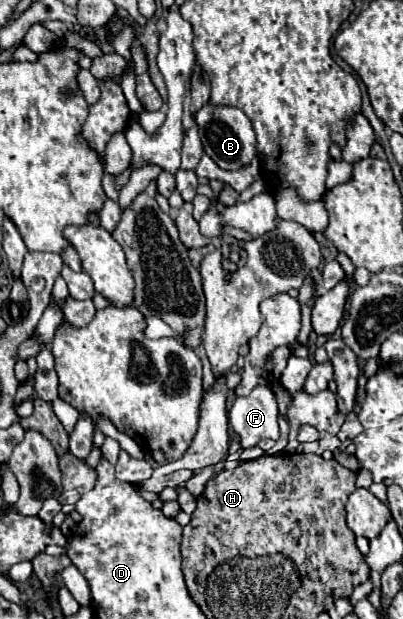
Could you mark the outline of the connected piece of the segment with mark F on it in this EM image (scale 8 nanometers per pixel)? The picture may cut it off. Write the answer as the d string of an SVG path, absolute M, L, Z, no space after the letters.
M257 385L247 397L237 397L231 411L229 423L235 433L241 435L241 447L255 447L259 439L279 441L279 409L275 395L269 387Z

